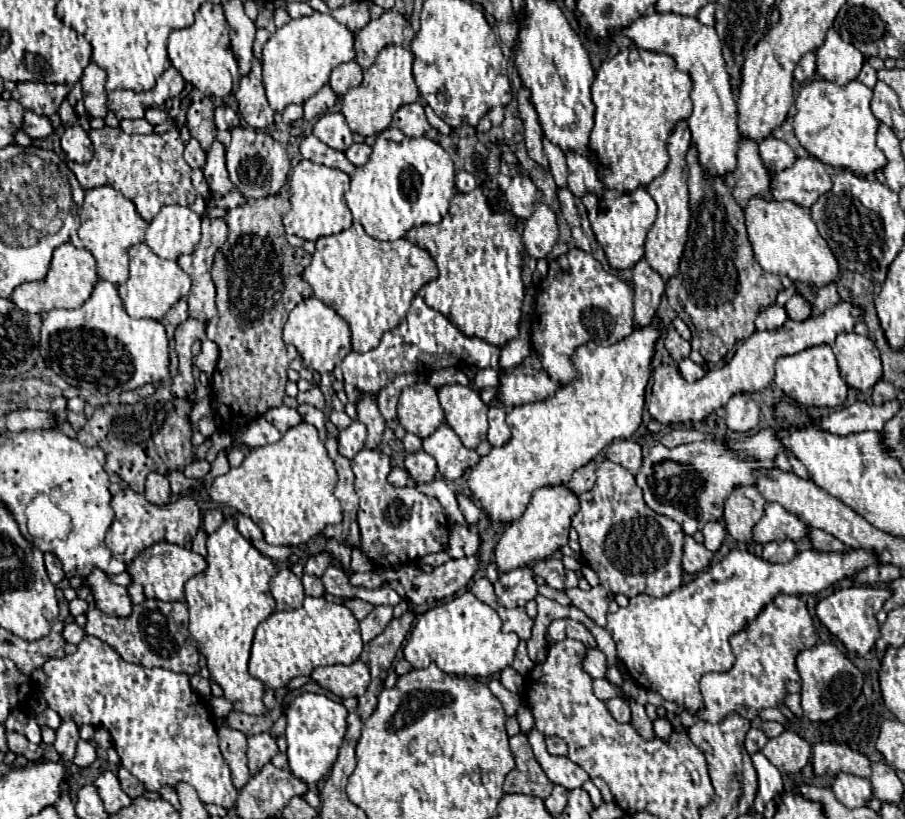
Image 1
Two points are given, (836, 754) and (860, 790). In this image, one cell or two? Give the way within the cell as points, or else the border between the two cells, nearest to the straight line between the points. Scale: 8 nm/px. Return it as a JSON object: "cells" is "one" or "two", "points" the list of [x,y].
{"cells":"two","points":[[832,777],[836,776],[836,773],[844,772],[851,773],[852,775],[857,775],[858,777],[869,778]]}

